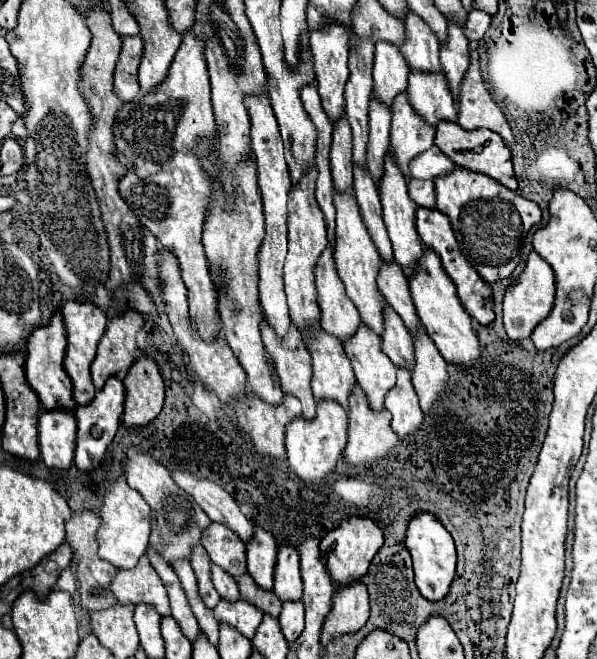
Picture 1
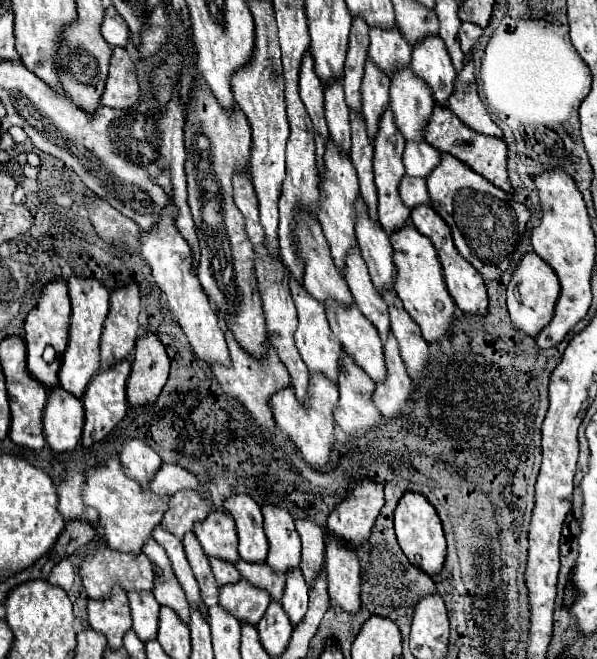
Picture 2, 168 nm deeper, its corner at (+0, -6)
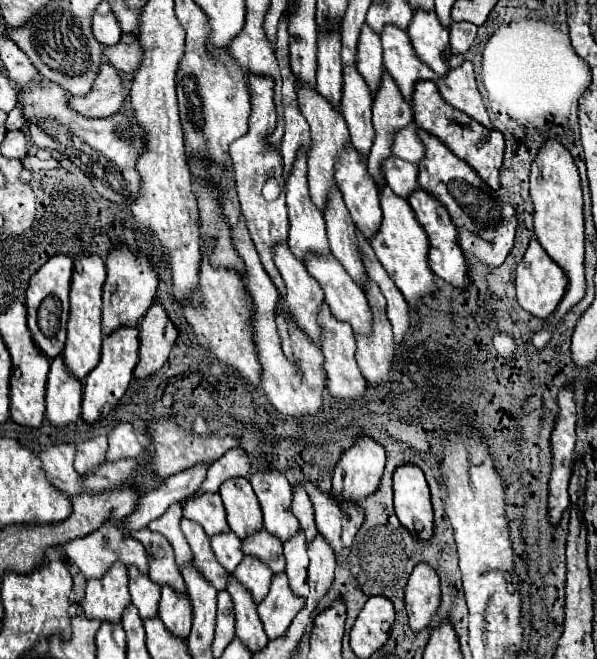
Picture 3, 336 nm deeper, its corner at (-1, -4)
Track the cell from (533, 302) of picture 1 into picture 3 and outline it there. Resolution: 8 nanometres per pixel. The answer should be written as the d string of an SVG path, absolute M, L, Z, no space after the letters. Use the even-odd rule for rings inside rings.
M531 238L529 242L529 248L523 256L523 260L517 264L517 270L515 270L515 288L517 288L517 300L519 300L519 306L533 314L535 318L549 318L557 304L561 302L563 294L565 294L565 288L567 288L567 276L565 272L547 256L547 252L541 248L541 244Z

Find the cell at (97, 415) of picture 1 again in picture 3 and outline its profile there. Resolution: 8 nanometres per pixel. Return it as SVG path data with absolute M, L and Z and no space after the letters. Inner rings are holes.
M117 330L111 334L111 338L103 340L103 350L101 350L101 362L91 370L91 374L85 378L83 384L83 414L81 418L87 424L97 422L99 418L107 416L123 398L131 378L133 378L133 368L137 364L137 350L139 350L139 332L135 330Z

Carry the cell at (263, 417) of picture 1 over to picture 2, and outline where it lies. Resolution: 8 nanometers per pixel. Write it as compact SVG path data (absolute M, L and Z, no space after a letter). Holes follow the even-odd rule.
M224 330L224 336L226 336L226 342L228 342L230 366L212 364L210 368L212 368L214 376L218 378L222 390L228 394L228 398L236 398L238 402L242 402L246 406L246 410L256 418L258 424L262 424L268 430L274 430L274 416L272 416L272 410L268 406L268 400L278 390L284 390L284 388L290 386L290 376L286 372L286 366L280 362L272 344L268 344L266 356L262 356L262 360L254 360L252 356L246 356L242 352L242 348L238 348L234 336L230 336L230 330Z

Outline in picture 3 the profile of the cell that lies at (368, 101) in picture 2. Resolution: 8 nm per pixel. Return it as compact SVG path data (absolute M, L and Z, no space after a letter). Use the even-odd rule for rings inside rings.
M365 24L359 36L359 48L357 48L357 70L365 78L367 86L371 88L371 94L375 96L381 86L381 76L385 72L383 66L383 48L381 38Z

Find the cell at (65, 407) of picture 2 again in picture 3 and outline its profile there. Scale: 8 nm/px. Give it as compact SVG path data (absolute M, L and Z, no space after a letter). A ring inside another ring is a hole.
M53 358L47 378L47 420L53 426L75 424L81 416L81 382L63 370L63 358Z

